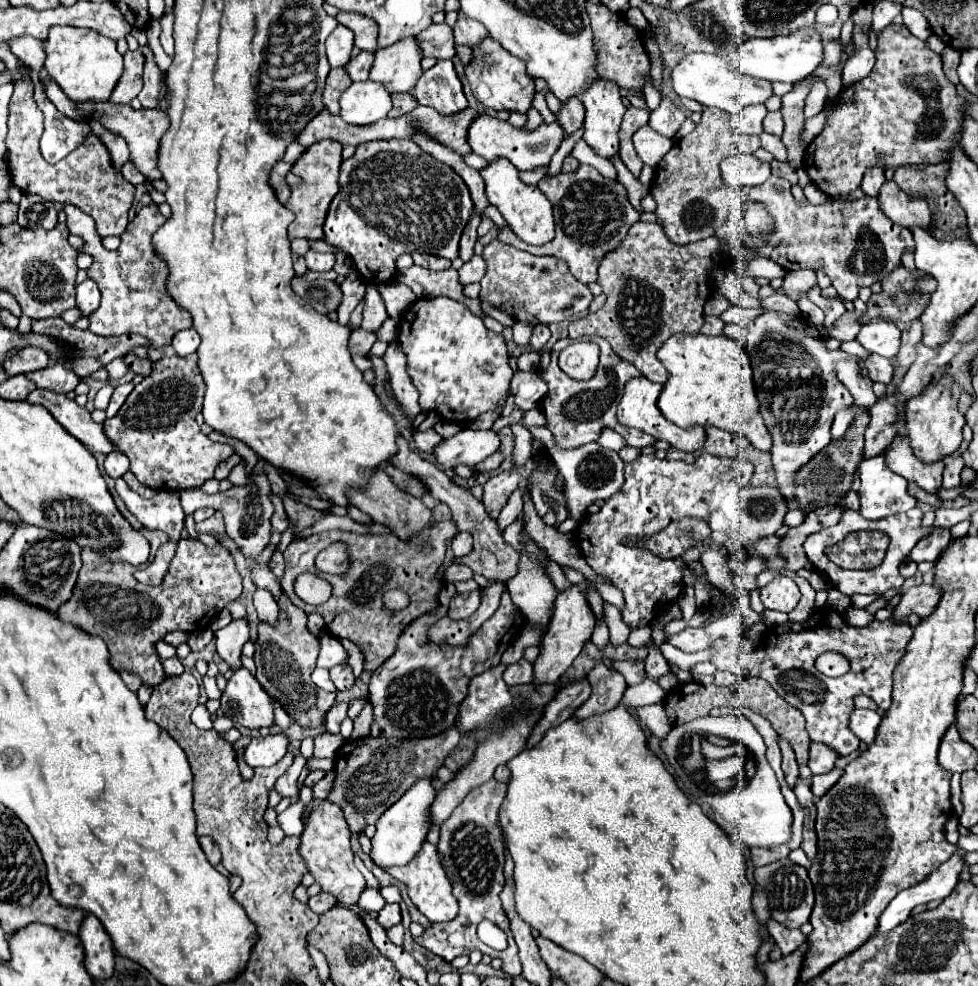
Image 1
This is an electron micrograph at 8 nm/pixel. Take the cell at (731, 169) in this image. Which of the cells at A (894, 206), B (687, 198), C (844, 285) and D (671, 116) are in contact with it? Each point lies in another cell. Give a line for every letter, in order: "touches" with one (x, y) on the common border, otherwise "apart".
A: apart
B: touches (720, 170)
C: touches (763, 181)
D: apart

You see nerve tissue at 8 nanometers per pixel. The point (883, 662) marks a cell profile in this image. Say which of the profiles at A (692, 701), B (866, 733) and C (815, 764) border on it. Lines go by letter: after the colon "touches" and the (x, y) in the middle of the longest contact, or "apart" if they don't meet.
A: touches (786, 702)
B: touches (849, 727)
C: touches (827, 746)

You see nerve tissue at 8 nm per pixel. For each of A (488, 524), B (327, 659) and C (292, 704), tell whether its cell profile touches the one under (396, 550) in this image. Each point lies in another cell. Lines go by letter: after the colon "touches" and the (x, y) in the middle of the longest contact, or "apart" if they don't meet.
A: touches (455, 525)
B: touches (332, 634)
C: touches (294, 604)

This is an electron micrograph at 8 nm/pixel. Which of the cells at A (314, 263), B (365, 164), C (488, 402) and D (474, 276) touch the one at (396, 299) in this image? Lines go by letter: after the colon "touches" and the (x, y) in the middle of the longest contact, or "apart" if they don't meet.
A: apart
B: touches (386, 282)
C: touches (407, 310)
D: apart

